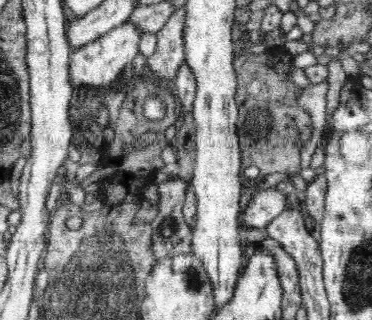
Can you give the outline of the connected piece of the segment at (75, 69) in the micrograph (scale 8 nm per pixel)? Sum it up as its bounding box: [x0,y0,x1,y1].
[69,22,142,92]

